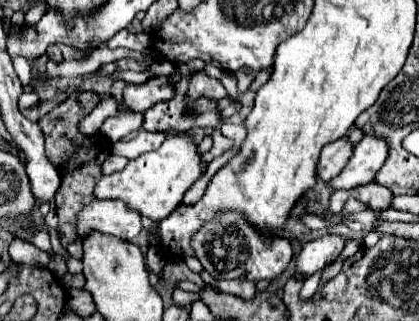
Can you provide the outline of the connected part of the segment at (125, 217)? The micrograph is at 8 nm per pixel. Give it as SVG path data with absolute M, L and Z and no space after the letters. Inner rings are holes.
M91 201L81 213L77 231L81 237L91 231L107 233L121 237L125 241L133 241L141 233L141 215L137 211L127 209L123 201Z

